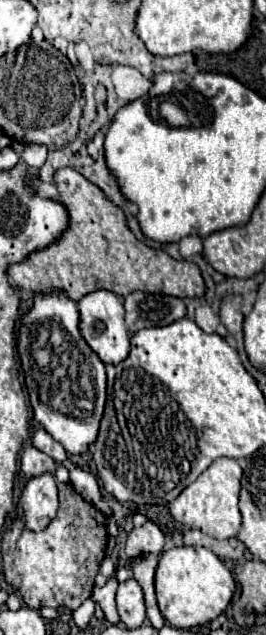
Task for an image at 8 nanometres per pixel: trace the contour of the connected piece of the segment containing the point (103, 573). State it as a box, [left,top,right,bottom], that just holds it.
[96,557,116,587]

